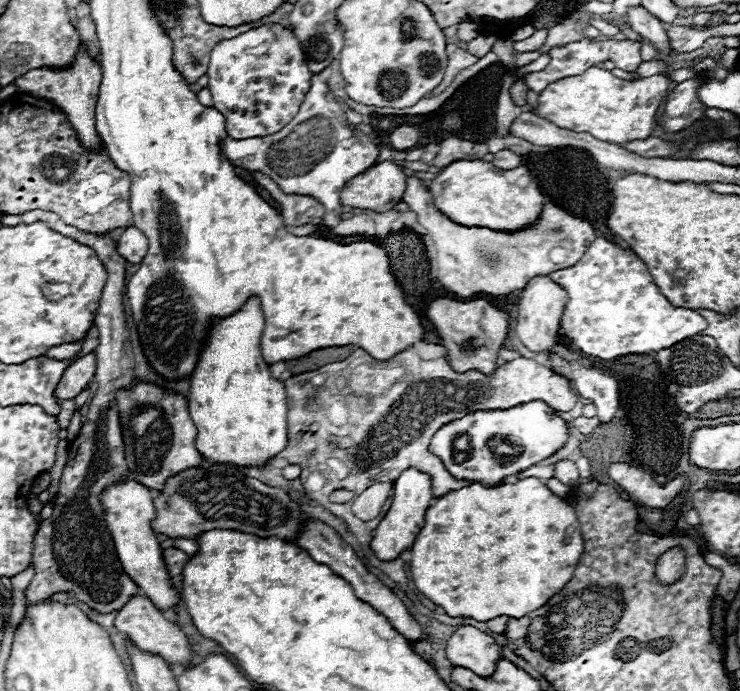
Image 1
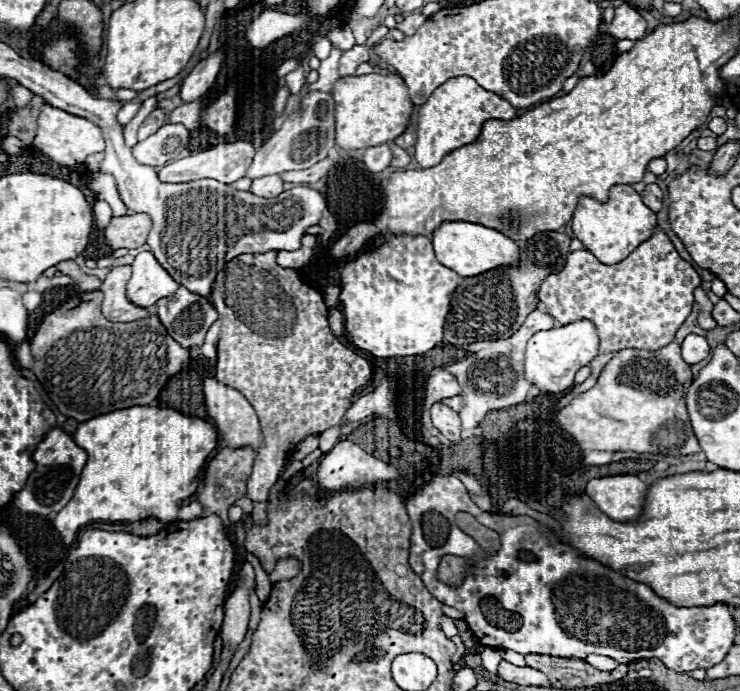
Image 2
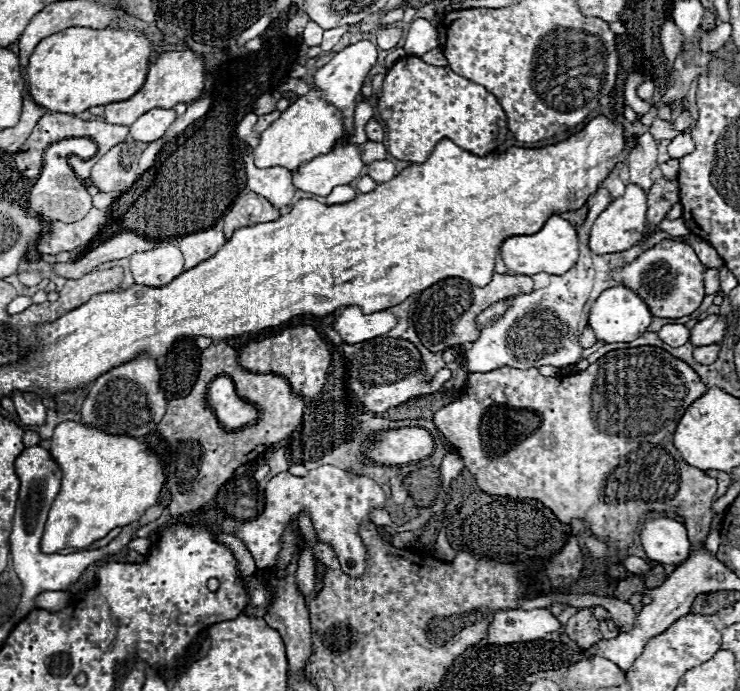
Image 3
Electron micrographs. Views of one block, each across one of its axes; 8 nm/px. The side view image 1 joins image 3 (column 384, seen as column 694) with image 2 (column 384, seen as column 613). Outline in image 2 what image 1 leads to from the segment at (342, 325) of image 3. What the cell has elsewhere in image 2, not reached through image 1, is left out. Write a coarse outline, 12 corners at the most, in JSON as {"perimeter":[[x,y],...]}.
{"perimeter":[[428,236],[346,262],[346,334],[378,358],[442,342],[460,276]]}

